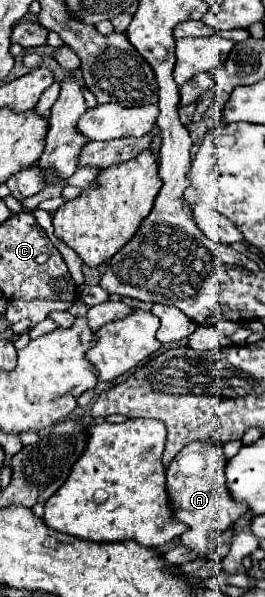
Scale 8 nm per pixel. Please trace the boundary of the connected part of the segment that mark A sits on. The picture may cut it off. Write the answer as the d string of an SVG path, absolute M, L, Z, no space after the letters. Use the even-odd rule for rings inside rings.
M194 441L174 457L174 461L168 465L168 471L166 471L174 517L178 521L184 521L190 527L184 535L180 535L180 543L196 551L196 555L204 559L208 559L210 553L216 549L220 541L218 537L228 527L232 527L234 521L238 521L248 509L246 503L238 503L230 497L230 491L226 487L224 467L226 467L226 457L224 457L222 443ZM186 459L188 463L196 463L196 465L188 465Z

